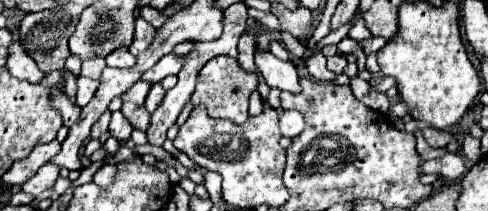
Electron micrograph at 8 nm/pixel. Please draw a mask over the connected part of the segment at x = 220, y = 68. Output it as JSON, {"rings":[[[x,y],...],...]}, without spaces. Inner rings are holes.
{"rings":[[[220,55],[210,59],[198,73],[198,83],[196,89],[192,93],[190,103],[194,107],[198,105],[206,105],[208,115],[214,119],[228,119],[234,121],[236,125],[242,125],[250,115],[248,115],[248,99],[250,95],[258,89],[260,83],[260,73],[248,73],[240,67],[236,57],[228,57],[228,55]]]}

